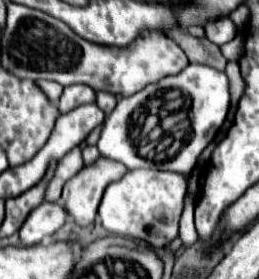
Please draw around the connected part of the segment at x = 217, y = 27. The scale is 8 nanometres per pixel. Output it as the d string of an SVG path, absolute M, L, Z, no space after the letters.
M221 18L221 20L213 20L205 24L205 36L217 44L223 46L225 42L235 38L235 24L231 22L231 18Z

